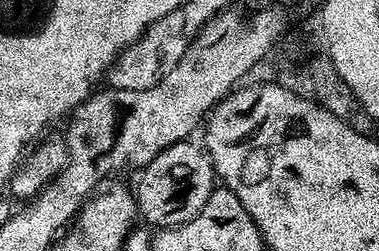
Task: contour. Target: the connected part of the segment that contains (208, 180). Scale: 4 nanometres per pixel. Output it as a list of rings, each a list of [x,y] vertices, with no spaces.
[[[181,140],[167,146],[144,168],[140,169],[135,187],[140,219],[154,224],[154,229],[174,228],[199,214],[215,187],[213,163],[200,143]]]

